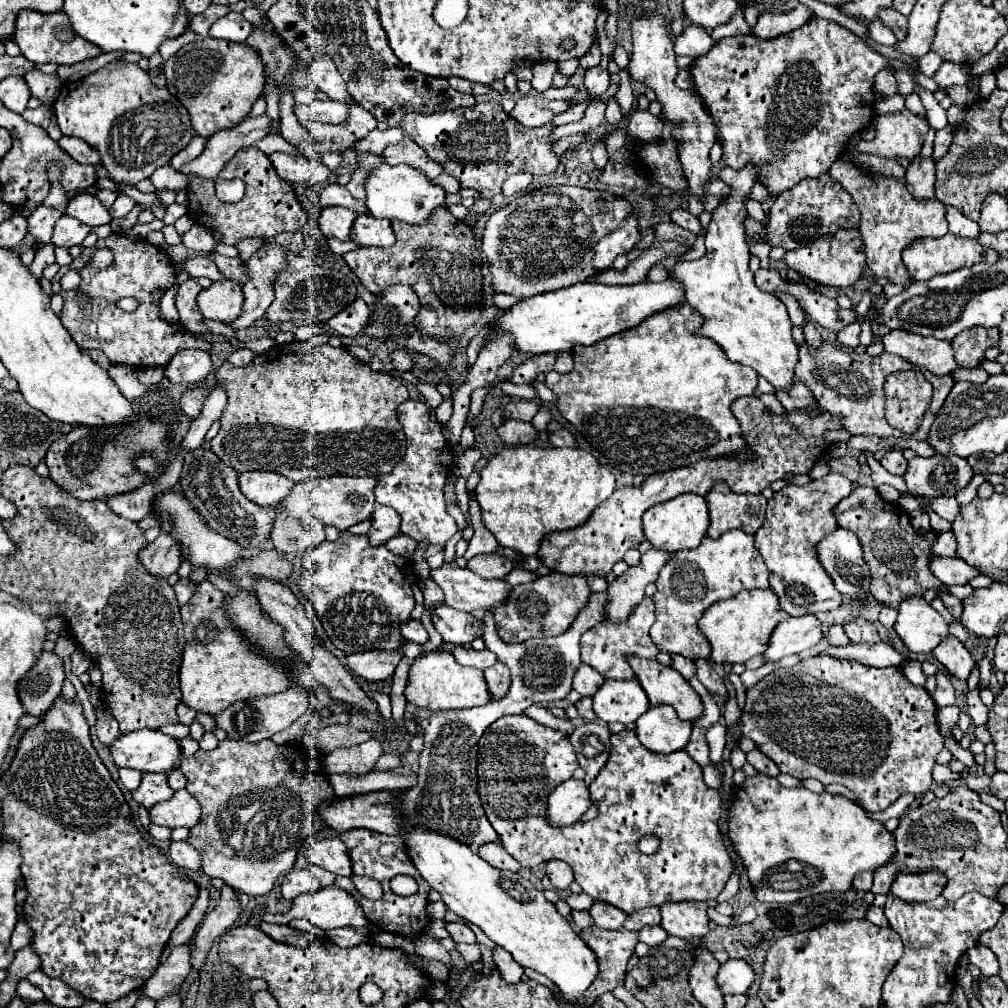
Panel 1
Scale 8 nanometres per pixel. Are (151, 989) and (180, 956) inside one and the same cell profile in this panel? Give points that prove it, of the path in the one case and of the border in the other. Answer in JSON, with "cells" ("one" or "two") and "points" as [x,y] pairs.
{"cells":"one","points":[[168,971]]}

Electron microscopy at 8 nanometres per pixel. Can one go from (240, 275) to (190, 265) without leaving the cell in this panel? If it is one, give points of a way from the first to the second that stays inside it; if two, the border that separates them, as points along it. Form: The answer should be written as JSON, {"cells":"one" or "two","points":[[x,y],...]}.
{"cells":"two","points":[[218,267],[218,269],[225,276],[227,276],[228,279]]}

